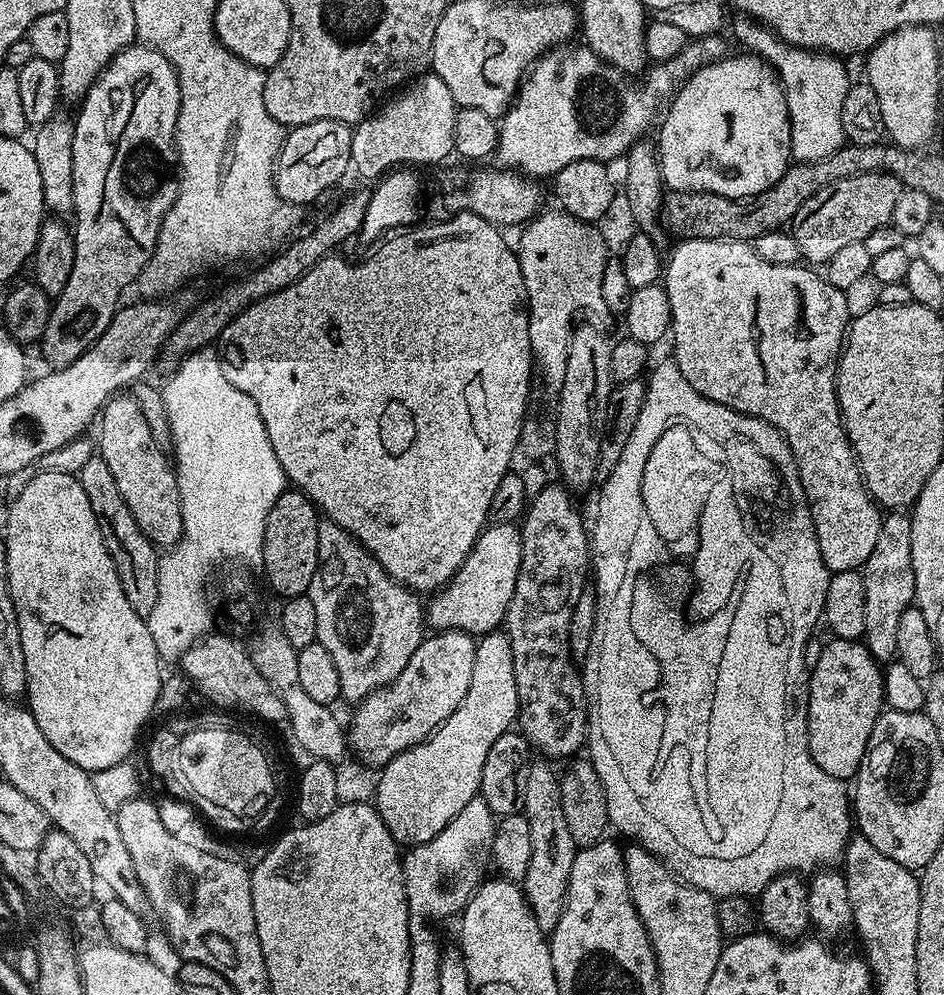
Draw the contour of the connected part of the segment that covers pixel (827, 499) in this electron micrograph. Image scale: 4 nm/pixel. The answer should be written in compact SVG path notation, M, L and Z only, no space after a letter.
M680 240L677 248L673 250L672 257L667 257L662 268L662 283L666 294L670 298L670 314L672 326L670 329L670 341L672 340L672 352L678 370L682 370L682 378L698 390L706 398L718 402L722 406L730 406L747 416L753 416L759 420L765 420L772 424L784 435L784 441L790 446L790 450L796 459L798 474L802 482L802 490L808 499L808 505L812 511L812 521L816 527L818 546L822 550L822 562L826 562L829 573L855 572L863 569L866 558L874 550L878 543L878 530L882 519L882 509L868 493L868 487L864 484L864 475L860 473L860 465L856 463L856 457L852 454L852 444L844 432L844 422L840 419L840 403L836 397L836 362L846 339L846 333L850 327L850 315L848 316L848 300L845 289L836 288L819 271L808 266L791 264L790 266L774 266L774 262L766 262L758 258L755 247L747 240Z

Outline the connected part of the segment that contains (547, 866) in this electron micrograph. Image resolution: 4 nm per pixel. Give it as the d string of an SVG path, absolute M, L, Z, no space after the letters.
M536 758L529 763L522 809L526 822L530 822L530 870L526 870L522 891L534 914L534 922L538 922L545 934L551 933L552 928L558 926L558 918L562 918L570 870L578 851L574 838L570 838L570 826L566 826L557 769L552 769L548 764L551 763L544 758Z

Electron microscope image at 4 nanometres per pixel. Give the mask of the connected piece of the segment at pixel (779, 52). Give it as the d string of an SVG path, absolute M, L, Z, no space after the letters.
M736 18L732 24L732 32L736 35L736 40L740 44L745 44L747 51L753 56L760 57L761 60L776 69L777 76L780 77L780 85L784 88L786 106L790 114L791 130L791 152L792 157L799 163L810 161L820 161L822 158L834 154L835 150L842 148L846 142L844 131L842 130L842 102L846 99L846 94L850 87L848 72L844 69L845 61L839 56L833 56L827 52L817 52L811 48L795 48L793 44L781 40L776 33L765 28L763 24L757 24L748 18Z

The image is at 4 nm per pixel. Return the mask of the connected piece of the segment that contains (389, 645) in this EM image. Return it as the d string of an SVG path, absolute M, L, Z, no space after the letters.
M327 518L321 519L318 526L318 566L306 594L314 602L318 617L316 639L330 650L334 666L338 666L340 695L345 701L359 702L376 689L394 682L426 635L426 612L421 597L412 589L396 583L371 552L367 552L345 528Z

